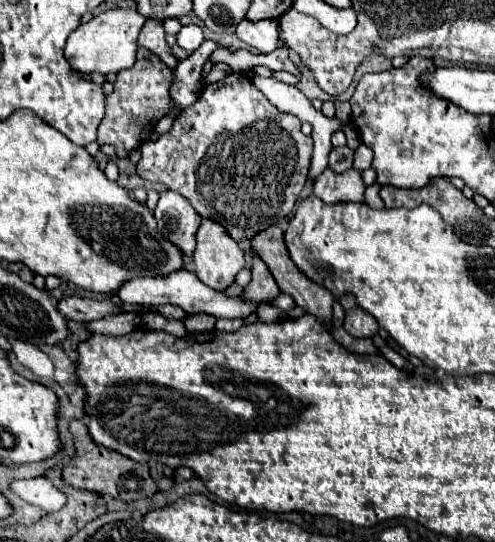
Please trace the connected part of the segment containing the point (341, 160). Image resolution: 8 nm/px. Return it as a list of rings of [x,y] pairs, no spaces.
[[[349,146],[333,148],[331,154],[329,154],[329,168],[335,174],[343,174],[343,172],[353,168],[353,156],[355,156],[355,152]]]

